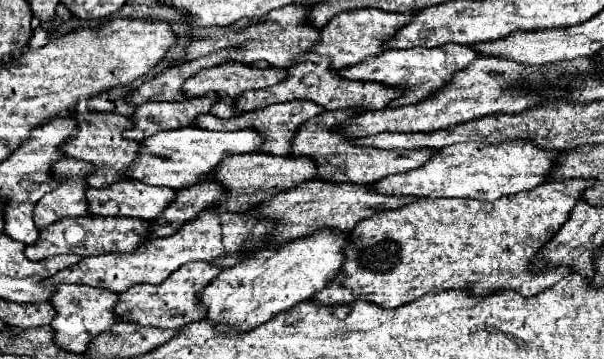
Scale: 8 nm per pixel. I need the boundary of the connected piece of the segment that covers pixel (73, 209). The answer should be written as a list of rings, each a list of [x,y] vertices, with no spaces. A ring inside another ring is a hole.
[[[63,180],[53,192],[45,194],[33,210],[33,220],[37,228],[45,228],[63,216],[83,216],[87,212],[87,198],[85,198],[87,184],[83,180]]]

